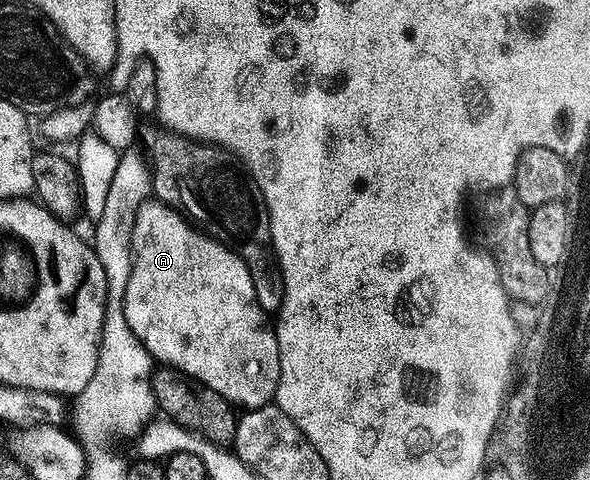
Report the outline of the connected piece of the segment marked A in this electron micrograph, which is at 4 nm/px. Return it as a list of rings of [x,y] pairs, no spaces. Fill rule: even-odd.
[[[156,200],[144,202],[137,209],[135,216],[135,228],[131,243],[133,267],[131,276],[127,280],[127,292],[125,293],[125,315],[127,324],[131,324],[131,332],[135,332],[135,336],[139,336],[139,340],[145,345],[149,355],[158,363],[179,370],[189,378],[194,378],[196,382],[202,382],[207,388],[219,392],[219,396],[223,396],[234,407],[252,408],[270,405],[274,401],[281,375],[279,372],[279,344],[277,343],[276,329],[271,325],[270,315],[259,304],[259,300],[255,300],[255,284],[251,284],[251,272],[247,268],[247,264],[243,264],[237,251],[232,250],[229,246],[224,246],[222,242],[210,238],[208,234],[198,229],[180,209],[174,208],[164,201],[161,202],[156,202]]]

